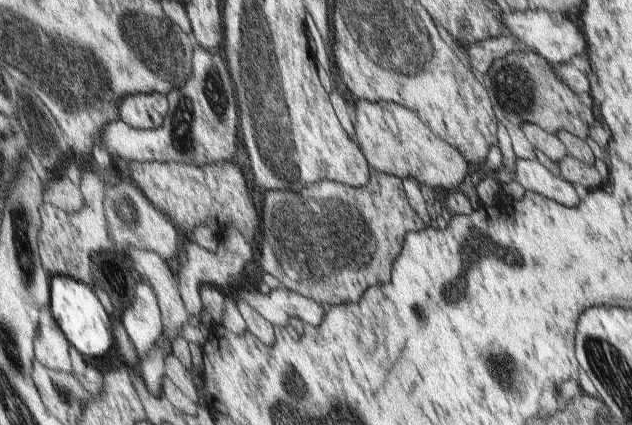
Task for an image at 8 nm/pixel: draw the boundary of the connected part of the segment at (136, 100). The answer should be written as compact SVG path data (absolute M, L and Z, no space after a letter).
M134 93L122 100L120 116L134 128L157 129L164 126L170 109L169 95Z

